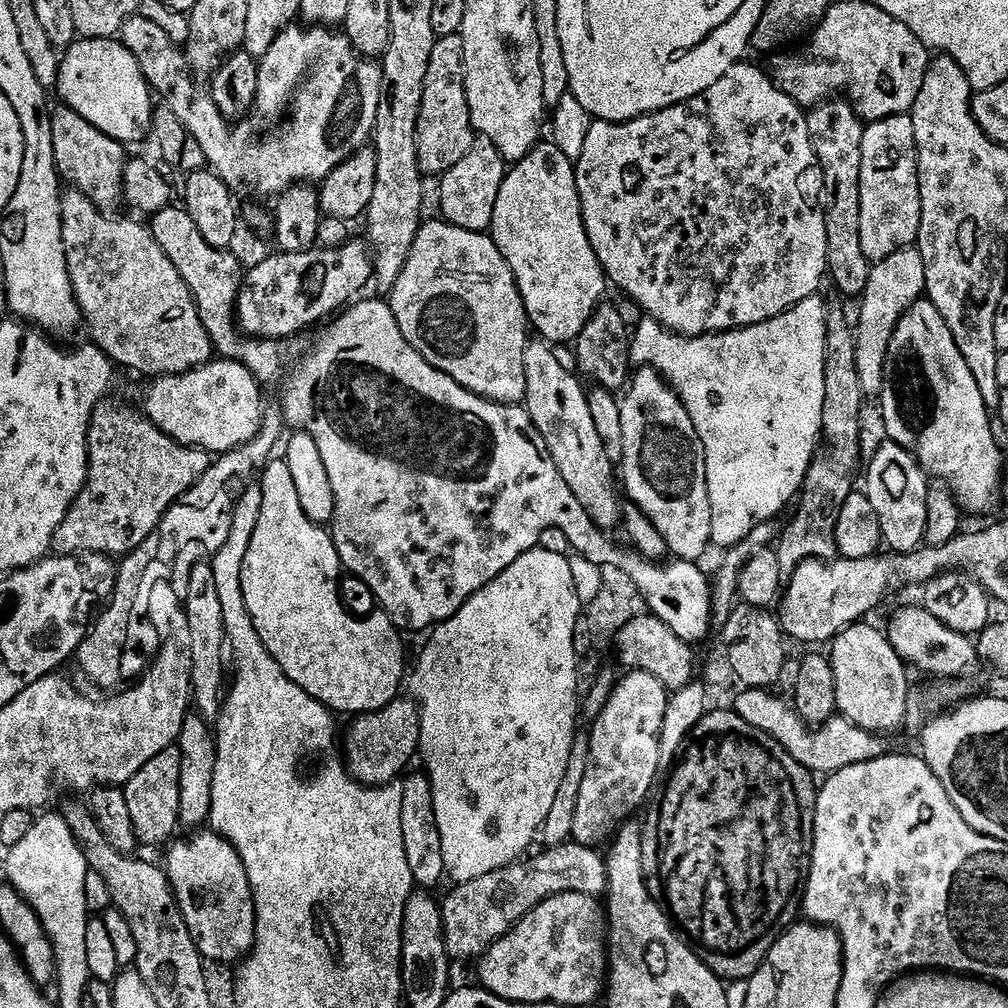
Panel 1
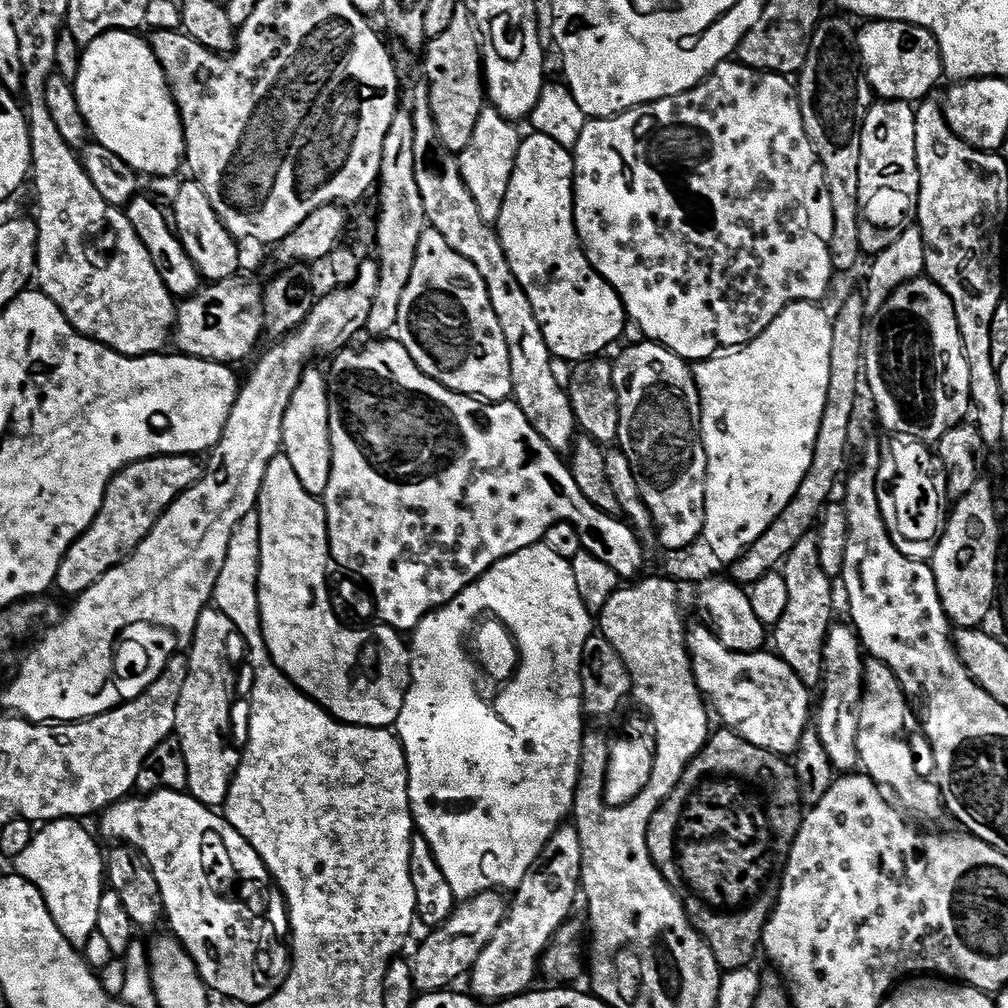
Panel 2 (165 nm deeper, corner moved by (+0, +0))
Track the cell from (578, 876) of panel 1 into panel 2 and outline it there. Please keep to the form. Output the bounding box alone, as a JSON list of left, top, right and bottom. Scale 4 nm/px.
[412,891,508,993]

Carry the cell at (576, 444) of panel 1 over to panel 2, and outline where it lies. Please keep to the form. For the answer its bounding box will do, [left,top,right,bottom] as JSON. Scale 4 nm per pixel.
[402,83,578,453]

